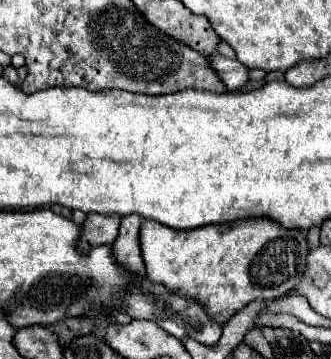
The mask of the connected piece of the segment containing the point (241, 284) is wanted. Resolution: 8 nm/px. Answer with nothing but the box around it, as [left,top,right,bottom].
[140,218,308,326]

